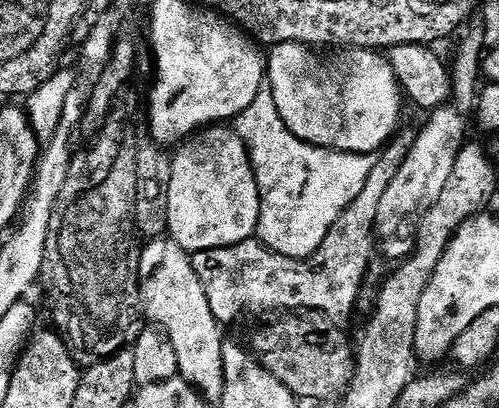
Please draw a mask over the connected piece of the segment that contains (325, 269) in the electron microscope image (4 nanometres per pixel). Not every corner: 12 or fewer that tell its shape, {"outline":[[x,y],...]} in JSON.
{"outline":[[416,132],[378,152],[309,258],[256,238],[200,248],[191,268],[220,324],[234,305],[345,321],[371,254],[377,205]]}

